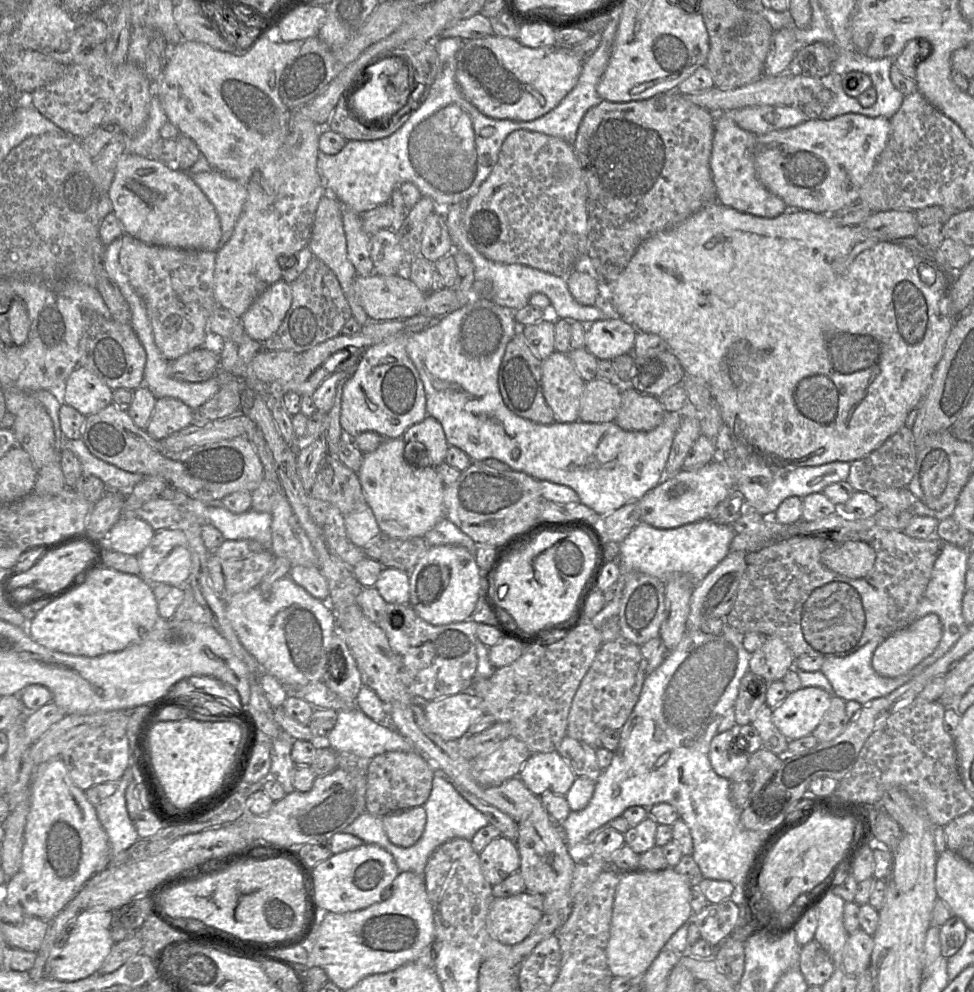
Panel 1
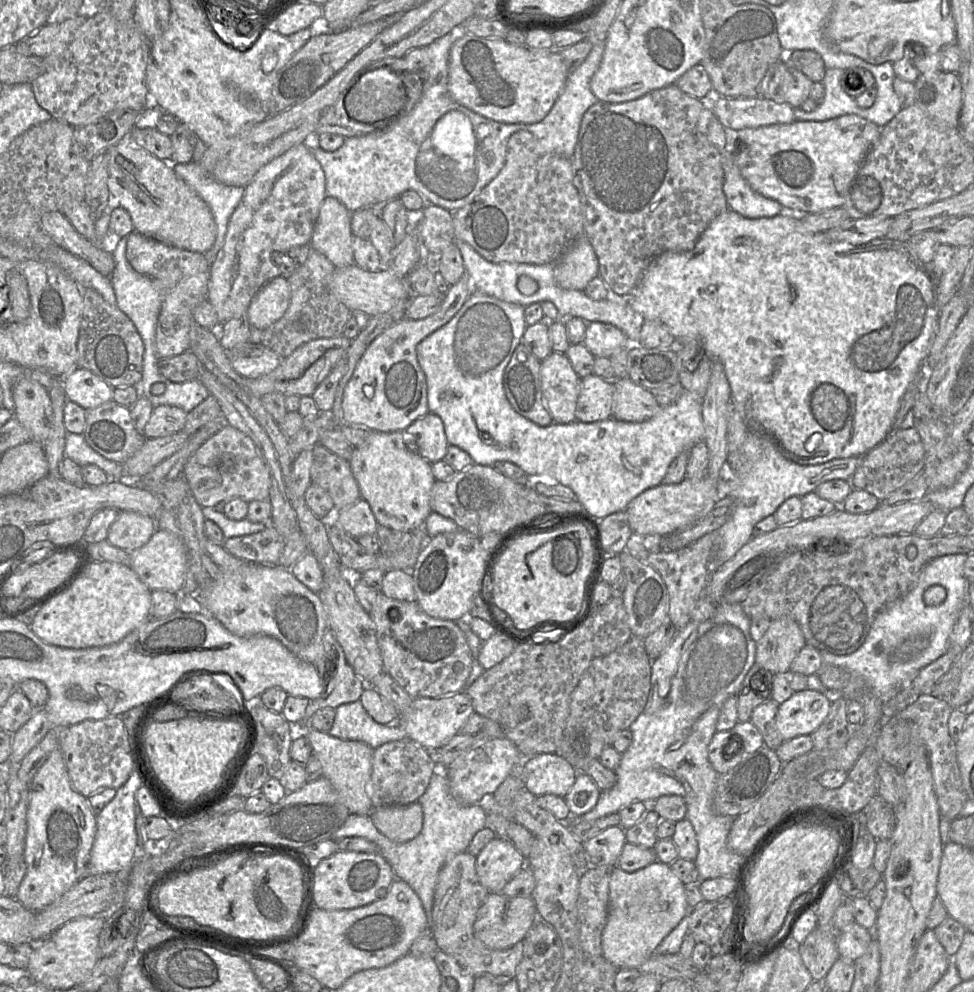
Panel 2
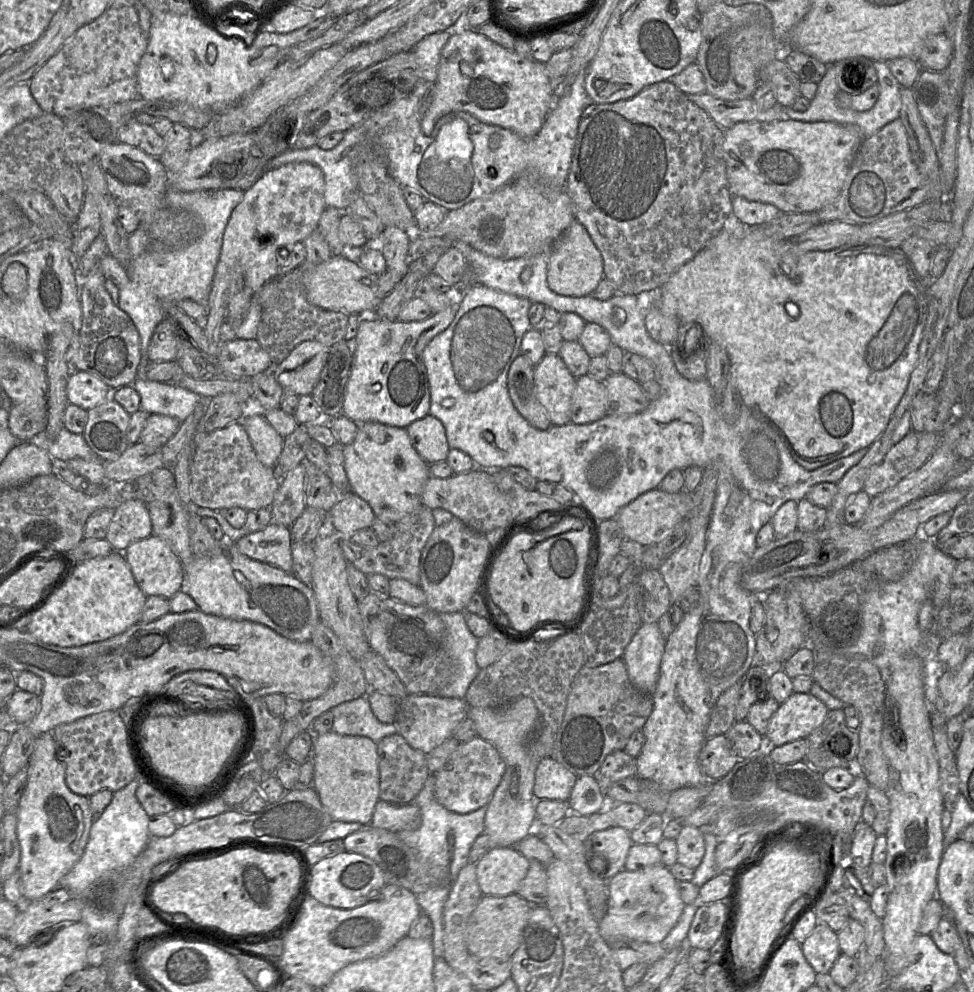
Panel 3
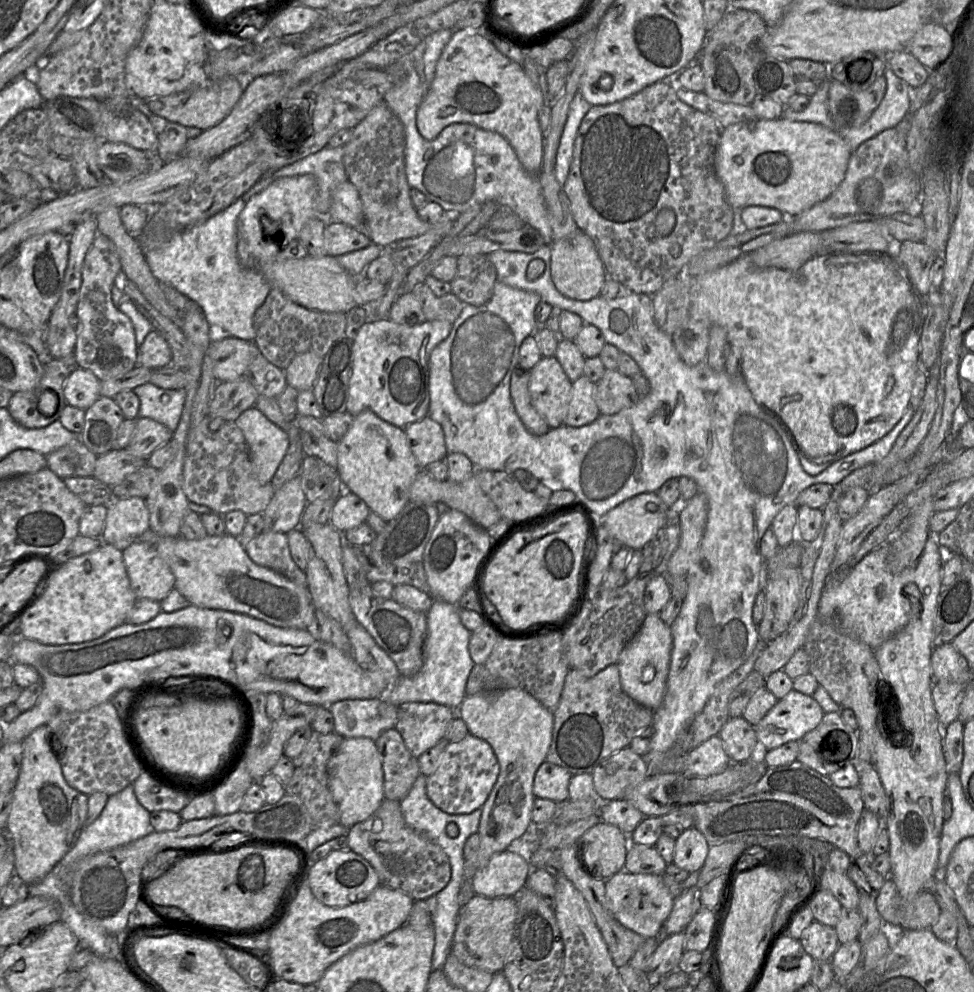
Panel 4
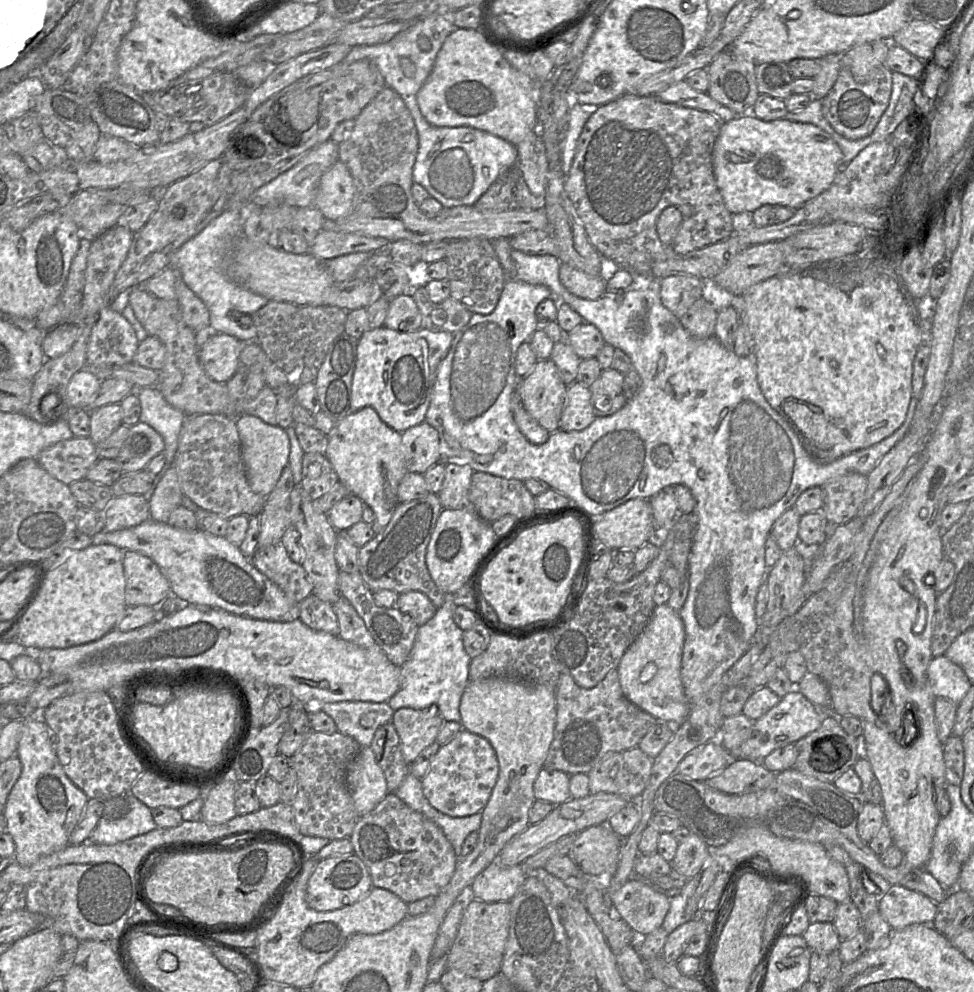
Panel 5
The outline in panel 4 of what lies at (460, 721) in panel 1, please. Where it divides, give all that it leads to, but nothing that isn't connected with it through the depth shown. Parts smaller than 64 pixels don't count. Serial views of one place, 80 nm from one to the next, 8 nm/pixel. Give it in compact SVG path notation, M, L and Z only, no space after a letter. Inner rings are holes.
M408 702L397 711L396 730L409 752L416 758L445 737L457 712L437 703Z

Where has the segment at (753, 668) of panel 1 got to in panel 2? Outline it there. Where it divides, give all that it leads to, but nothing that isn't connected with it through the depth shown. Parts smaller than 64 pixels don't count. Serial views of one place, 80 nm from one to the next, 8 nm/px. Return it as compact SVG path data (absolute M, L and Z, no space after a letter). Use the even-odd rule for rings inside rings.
M781 617L772 620L762 638L756 642L755 663L772 674L788 673L792 661L805 645L805 637L792 618Z

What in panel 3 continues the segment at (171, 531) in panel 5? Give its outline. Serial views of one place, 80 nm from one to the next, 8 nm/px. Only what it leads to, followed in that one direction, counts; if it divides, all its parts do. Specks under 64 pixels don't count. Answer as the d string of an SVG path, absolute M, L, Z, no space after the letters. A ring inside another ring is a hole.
M232 542L220 543L220 552L216 556L194 556L191 562L184 566L184 587L181 591L189 594L198 609L206 614L259 623L295 642L310 641L315 626L320 622L317 602L310 585L300 581L293 573L250 559L240 553Z

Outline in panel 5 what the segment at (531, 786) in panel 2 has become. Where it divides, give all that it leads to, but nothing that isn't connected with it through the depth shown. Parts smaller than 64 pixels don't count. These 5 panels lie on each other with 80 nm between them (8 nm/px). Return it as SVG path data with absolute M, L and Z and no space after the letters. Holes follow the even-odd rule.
M543 766L533 785L535 799L545 801L553 806L566 802L571 798L569 778L570 776L563 771Z

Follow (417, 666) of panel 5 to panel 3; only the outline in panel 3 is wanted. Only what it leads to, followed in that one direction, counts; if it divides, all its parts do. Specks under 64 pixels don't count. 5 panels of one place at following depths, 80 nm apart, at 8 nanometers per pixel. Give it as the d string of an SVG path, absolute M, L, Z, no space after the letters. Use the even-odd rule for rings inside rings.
M464 612L438 613L446 627L446 652L450 657L450 678L437 694L465 699L470 684L480 668L476 663L478 640L469 630Z

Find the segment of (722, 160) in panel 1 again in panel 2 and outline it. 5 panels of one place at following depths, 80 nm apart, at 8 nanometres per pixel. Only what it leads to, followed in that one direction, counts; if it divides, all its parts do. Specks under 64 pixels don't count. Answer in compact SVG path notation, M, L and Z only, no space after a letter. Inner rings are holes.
M725 151L722 166L723 191L729 209L746 218L773 217L784 213L785 210L779 202L761 195L750 187L730 151Z

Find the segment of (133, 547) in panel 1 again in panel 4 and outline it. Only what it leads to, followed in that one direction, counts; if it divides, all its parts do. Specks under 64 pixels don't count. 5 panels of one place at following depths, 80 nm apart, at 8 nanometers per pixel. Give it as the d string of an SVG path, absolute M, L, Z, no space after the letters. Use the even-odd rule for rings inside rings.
M139 497L113 499L107 506L103 543L123 551L150 527L149 510L145 500Z

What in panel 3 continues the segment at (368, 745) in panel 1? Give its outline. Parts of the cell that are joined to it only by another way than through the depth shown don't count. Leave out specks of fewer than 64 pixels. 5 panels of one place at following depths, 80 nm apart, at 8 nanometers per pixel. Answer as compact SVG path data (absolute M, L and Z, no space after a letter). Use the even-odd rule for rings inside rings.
M366 696L341 703L330 711L334 718L331 731L339 735L363 736L378 743L398 733L395 722L385 724L375 717Z

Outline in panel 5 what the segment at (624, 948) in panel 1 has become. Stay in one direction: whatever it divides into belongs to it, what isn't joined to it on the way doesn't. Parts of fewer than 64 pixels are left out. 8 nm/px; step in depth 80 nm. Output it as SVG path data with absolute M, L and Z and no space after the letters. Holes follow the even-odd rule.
M634 879L610 891L610 899L621 919L640 937L661 928L670 909L667 896Z

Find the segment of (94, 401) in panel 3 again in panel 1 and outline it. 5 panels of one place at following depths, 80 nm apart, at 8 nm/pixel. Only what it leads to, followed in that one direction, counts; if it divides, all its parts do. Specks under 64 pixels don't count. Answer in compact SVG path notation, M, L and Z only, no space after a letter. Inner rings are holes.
M79 365L63 385L63 404L87 417L113 403L113 393L96 374Z

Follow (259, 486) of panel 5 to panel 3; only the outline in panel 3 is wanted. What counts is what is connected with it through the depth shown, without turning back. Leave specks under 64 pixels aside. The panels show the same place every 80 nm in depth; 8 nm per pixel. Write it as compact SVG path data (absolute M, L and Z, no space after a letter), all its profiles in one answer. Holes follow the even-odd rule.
M259 412L245 415L240 421L258 460L268 468L275 468L284 446L284 438Z

